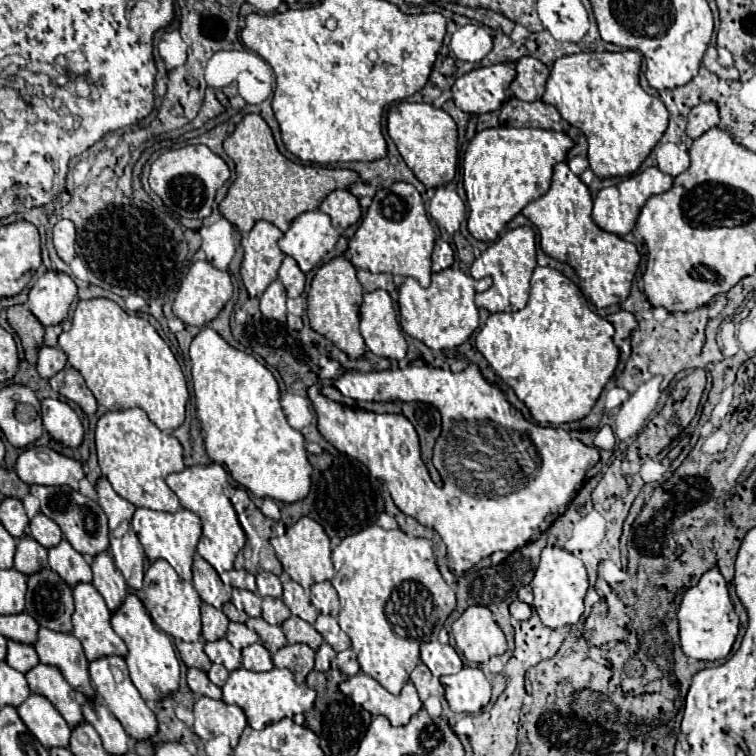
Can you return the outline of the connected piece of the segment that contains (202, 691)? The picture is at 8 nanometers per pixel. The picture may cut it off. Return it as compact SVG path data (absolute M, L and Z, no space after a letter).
M188 668L188 674L186 674L186 682L190 686L190 690L198 696L208 696L212 700L220 700L222 698L222 692L216 684L212 684L206 676L206 672L198 670L198 668Z

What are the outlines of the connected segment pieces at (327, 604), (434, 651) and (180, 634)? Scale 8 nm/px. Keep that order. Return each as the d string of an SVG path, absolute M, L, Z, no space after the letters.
M322 582L322 584L314 584L312 586L312 592L310 592L310 600L314 606L318 608L326 608L326 610L320 610L320 614L330 614L330 616L338 616L340 612L340 604L338 604L338 598L334 592L330 582Z
M438 640L424 642L420 646L420 658L434 676L458 674L464 666L458 652L450 644L440 644Z
M156 560L144 574L144 596L146 596L146 608L152 616L152 620L164 630L168 636L184 640L184 642L196 642L200 640L200 596L192 582L182 580L176 570L166 560Z

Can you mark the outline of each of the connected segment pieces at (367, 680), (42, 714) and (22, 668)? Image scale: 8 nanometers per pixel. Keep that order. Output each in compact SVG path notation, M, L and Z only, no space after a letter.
M366 674L352 676L340 684L340 690L354 702L368 710L372 716L386 716L392 726L404 726L422 708L418 692L408 682L398 696L384 690L374 678Z
M30 694L20 706L18 714L28 730L42 742L44 748L68 746L70 726L60 718L60 712L42 694Z
M8 642L8 656L6 662L18 670L18 672L28 672L38 664L36 650L34 646L24 646L22 642Z

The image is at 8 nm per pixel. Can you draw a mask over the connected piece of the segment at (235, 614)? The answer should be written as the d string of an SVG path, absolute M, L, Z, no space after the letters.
M226 602L222 610L224 610L224 614L226 614L232 622L245 623L249 618L244 611L237 610L232 602Z

